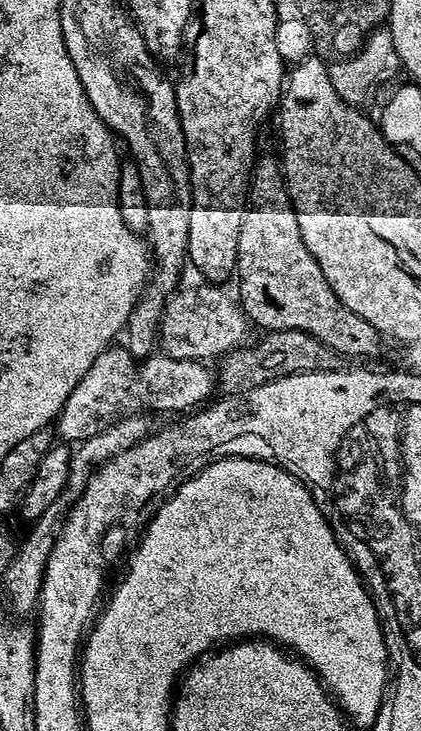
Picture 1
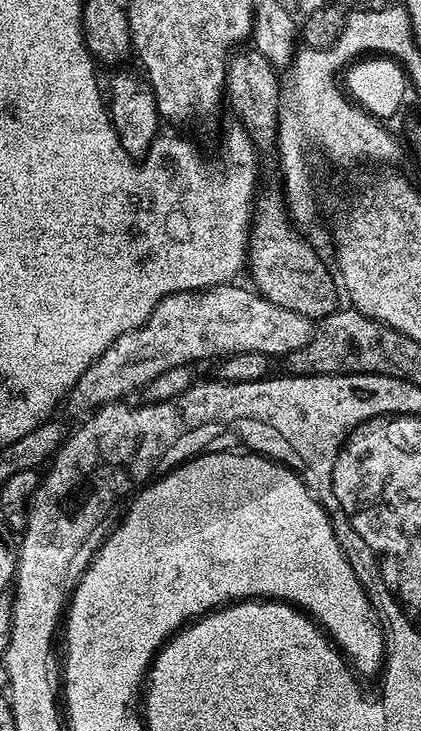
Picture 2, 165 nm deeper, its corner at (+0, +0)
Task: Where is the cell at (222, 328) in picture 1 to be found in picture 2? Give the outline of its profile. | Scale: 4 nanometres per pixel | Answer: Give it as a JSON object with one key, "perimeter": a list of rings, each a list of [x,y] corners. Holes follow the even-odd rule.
{"perimeter":[[[236,282],[221,283],[218,288],[210,288],[199,294],[178,292],[174,296],[156,305],[150,318],[138,328],[131,328],[122,338],[114,338],[110,346],[93,362],[78,378],[78,382],[68,391],[66,405],[72,412],[89,413],[105,404],[123,401],[132,391],[143,390],[147,384],[154,382],[158,374],[166,374],[166,370],[174,370],[174,366],[199,365],[199,360],[210,356],[223,358],[233,352],[261,352],[270,358],[286,358],[294,350],[300,350],[310,342],[314,335],[314,321],[302,314],[294,314],[294,310],[286,310],[282,306],[274,306],[266,297],[251,287],[239,288]]]}

